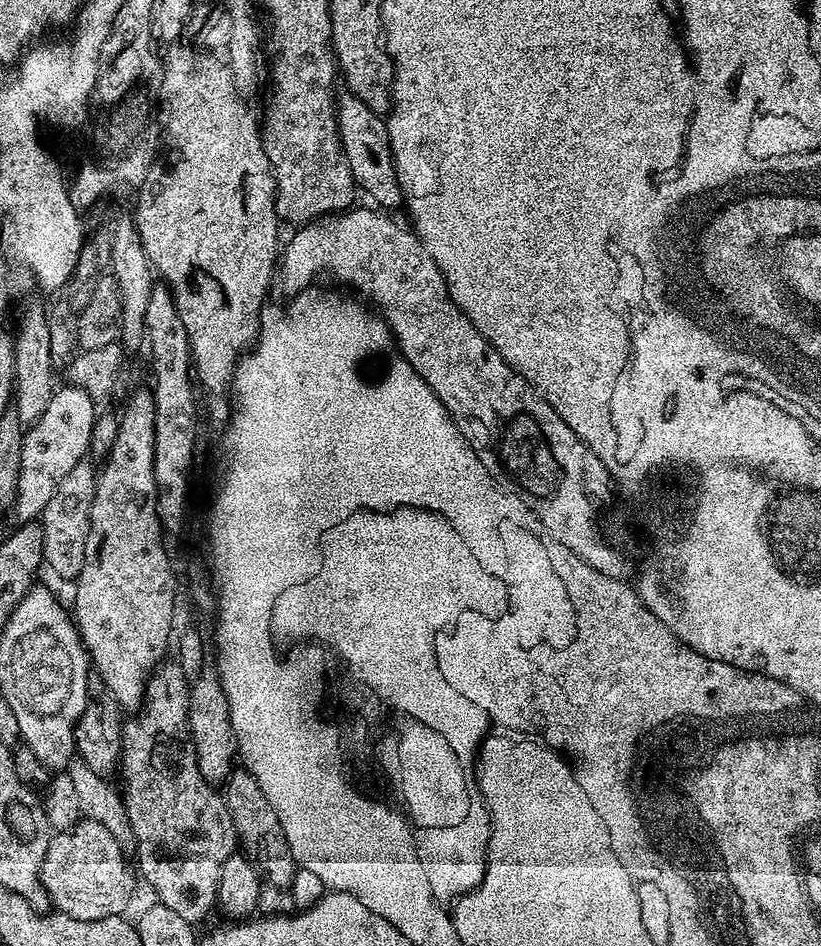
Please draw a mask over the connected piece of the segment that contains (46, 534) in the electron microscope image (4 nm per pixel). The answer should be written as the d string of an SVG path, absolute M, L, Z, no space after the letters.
M88 460L80 461L62 478L58 490L47 503L46 510L40 517L43 526L42 558L62 578L73 581L80 574L85 560L86 535L89 533L89 518L97 481L97 469Z

